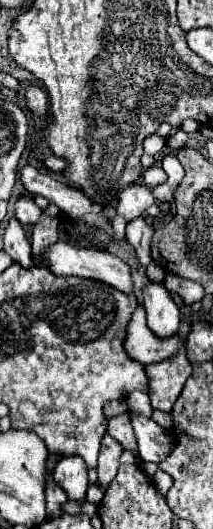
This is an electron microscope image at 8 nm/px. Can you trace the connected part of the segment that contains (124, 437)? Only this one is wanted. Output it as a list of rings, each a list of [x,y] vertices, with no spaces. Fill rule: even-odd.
[[[127,413],[117,415],[117,417],[111,417],[111,419],[109,419],[107,433],[109,433],[113,439],[117,439],[117,441],[123,445],[123,449],[133,451],[133,453],[137,455],[137,465],[143,467],[143,461],[141,461],[139,451],[137,451],[137,439],[135,439],[135,435],[133,435],[133,427],[131,427],[131,423],[129,423],[129,415],[127,415]]]

